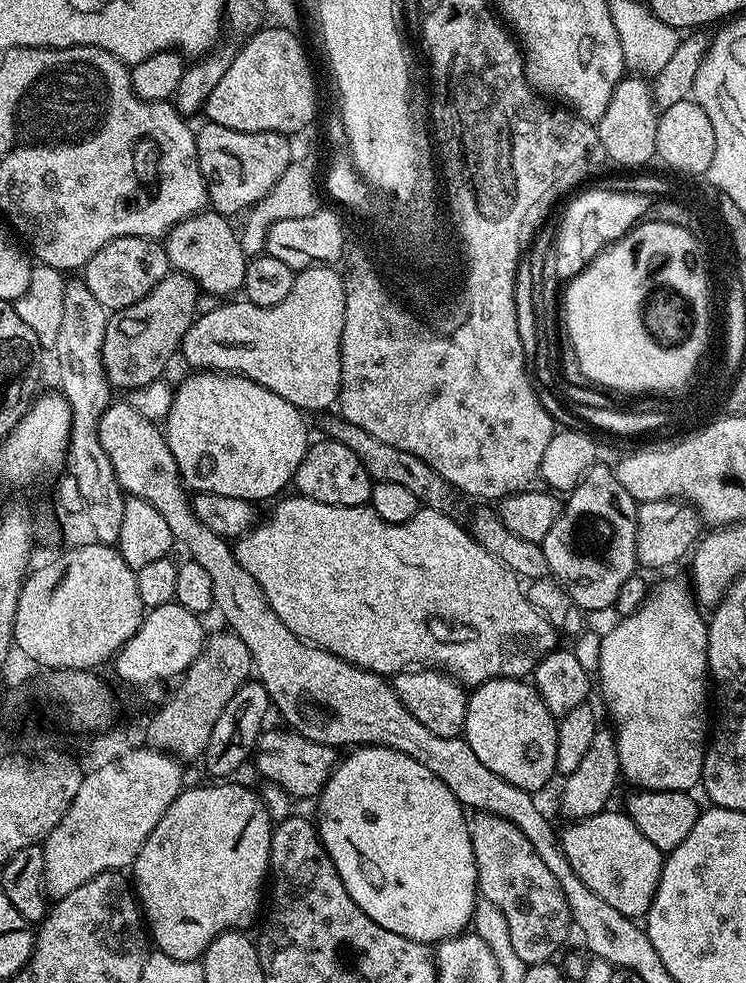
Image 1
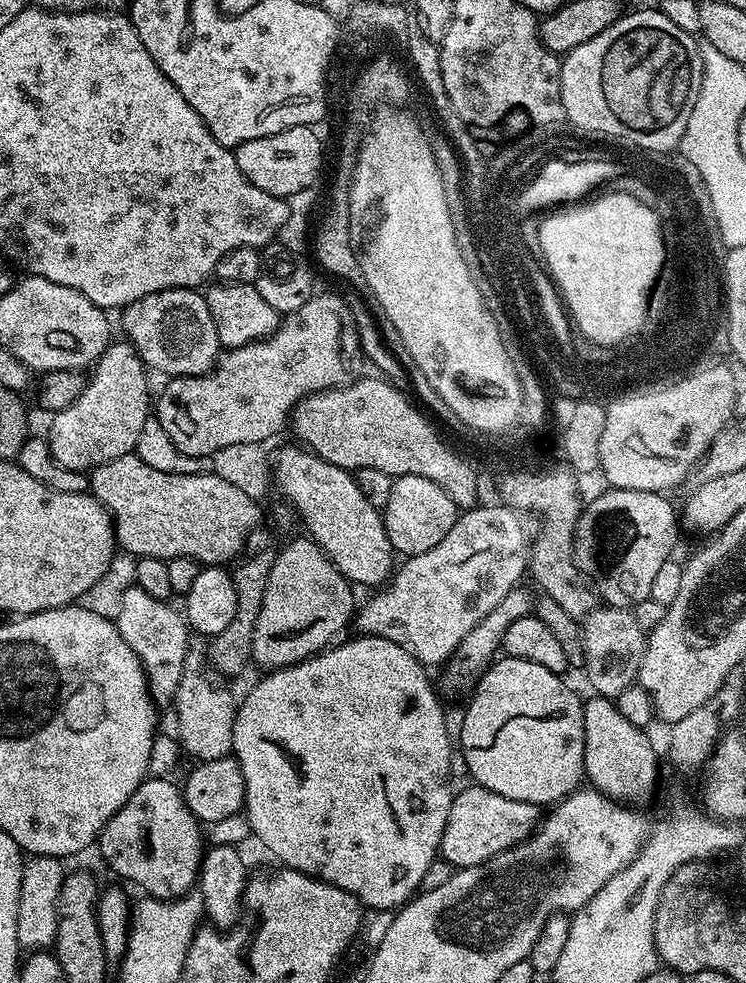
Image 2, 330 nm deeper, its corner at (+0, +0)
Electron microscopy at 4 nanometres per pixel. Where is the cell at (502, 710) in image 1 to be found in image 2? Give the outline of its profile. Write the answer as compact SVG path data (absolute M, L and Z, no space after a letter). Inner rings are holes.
M508 656L497 659L476 681L476 687L470 692L472 701L463 709L465 721L458 748L466 758L468 776L476 779L473 781L479 787L502 794L502 798L541 806L555 805L581 787L584 776L584 705L564 679L561 673L546 670L546 666L538 666L538 662Z

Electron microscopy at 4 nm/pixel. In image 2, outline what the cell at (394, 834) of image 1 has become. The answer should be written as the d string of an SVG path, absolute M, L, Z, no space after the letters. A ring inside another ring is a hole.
M363 634L353 635L353 640L348 640L345 644L337 643L335 646L329 646L323 652L317 652L314 656L309 656L307 660L300 660L296 664L291 664L285 668L278 668L264 674L264 677L249 690L239 701L236 709L236 719L233 722L233 746L232 752L234 759L240 763L242 778L244 779L244 807L243 811L248 812L248 824L252 827L252 832L280 859L279 863L286 868L293 868L299 872L305 872L308 876L319 877L325 880L327 884L338 886L350 894L357 896L361 905L368 910L396 910L408 903L421 891L420 883L426 875L426 870L430 864L438 858L440 843L442 842L442 830L446 830L446 818L450 814L450 806L454 795L454 777L450 768L450 758L454 754L454 743L446 736L446 718L444 717L445 705L440 705L440 700L436 697L436 692L432 689L432 680L428 677L429 669L425 665L419 664L415 658L408 653L405 648L390 642L386 638L377 636L365 636Z

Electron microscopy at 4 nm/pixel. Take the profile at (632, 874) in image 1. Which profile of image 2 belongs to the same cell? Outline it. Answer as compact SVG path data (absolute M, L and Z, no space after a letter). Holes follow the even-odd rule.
M479 786L464 788L455 793L446 818L446 830L442 830L439 855L456 870L478 866L528 839L536 831L541 819L539 804L518 802L514 798L502 798Z

